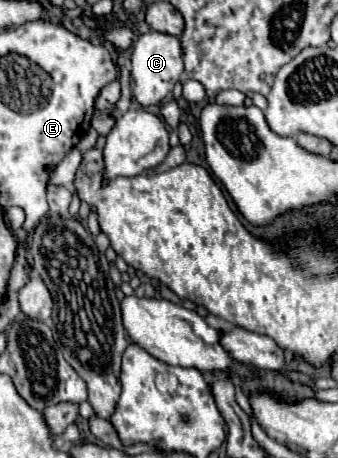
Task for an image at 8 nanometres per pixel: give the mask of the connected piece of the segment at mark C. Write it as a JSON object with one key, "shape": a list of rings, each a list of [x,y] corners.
{"shape":[[[146,32],[140,34],[138,40],[134,42],[132,48],[132,100],[144,108],[160,104],[174,88],[178,82],[180,74],[184,72],[182,64],[182,50],[180,50],[180,40],[170,34],[160,34],[160,32]]]}

